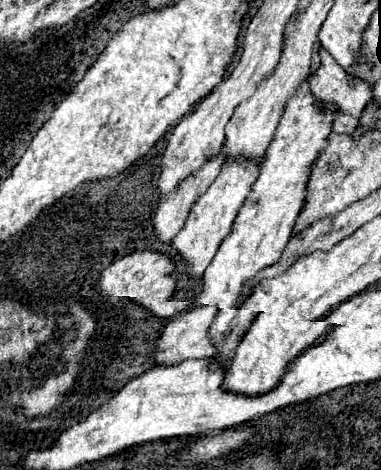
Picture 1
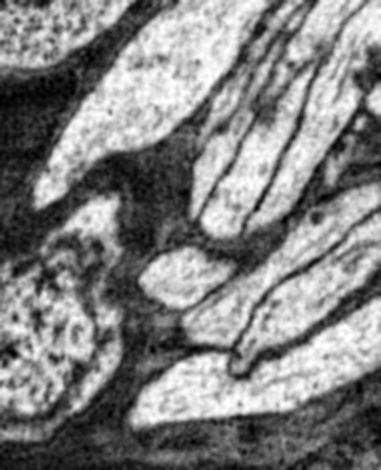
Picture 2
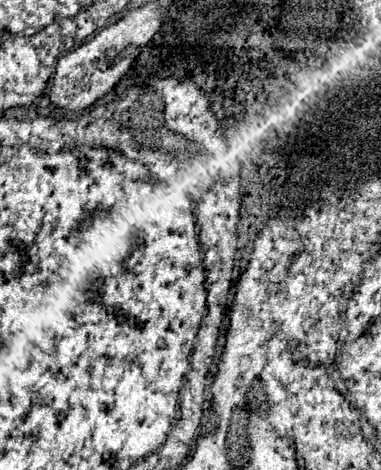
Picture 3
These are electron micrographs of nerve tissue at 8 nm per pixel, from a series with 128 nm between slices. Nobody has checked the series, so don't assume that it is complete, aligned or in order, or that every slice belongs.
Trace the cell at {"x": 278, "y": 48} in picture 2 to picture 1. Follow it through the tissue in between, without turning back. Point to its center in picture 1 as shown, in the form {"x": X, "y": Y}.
{"x": 173, "y": 212}

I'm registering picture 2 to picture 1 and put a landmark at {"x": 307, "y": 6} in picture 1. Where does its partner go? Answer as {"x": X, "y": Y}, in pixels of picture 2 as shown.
{"x": 330, "y": 6}

